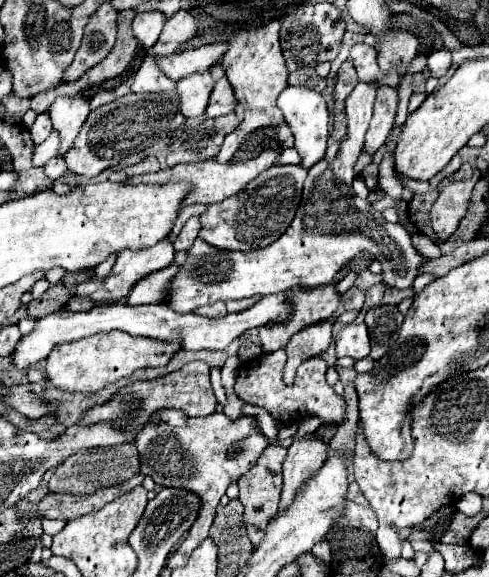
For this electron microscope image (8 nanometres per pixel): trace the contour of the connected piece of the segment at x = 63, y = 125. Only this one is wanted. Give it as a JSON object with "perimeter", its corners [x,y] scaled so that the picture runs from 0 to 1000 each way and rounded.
{"perimeter":[[[170,166],[153,170],[121,170],[104,191],[100,201],[108,208],[108,222],[121,229],[125,246],[121,246],[121,270],[133,274],[137,263],[149,256],[149,246],[170,218],[170,211],[182,201],[182,173]]]}

